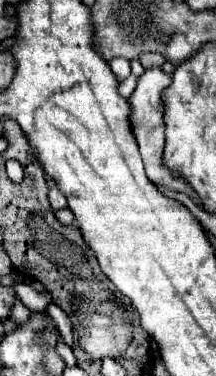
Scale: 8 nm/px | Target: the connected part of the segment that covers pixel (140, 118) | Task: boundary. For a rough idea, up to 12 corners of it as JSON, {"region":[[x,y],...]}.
{"region":[[159,66],[139,76],[129,120],[151,182],[171,186],[163,166],[161,94],[171,76]]}

